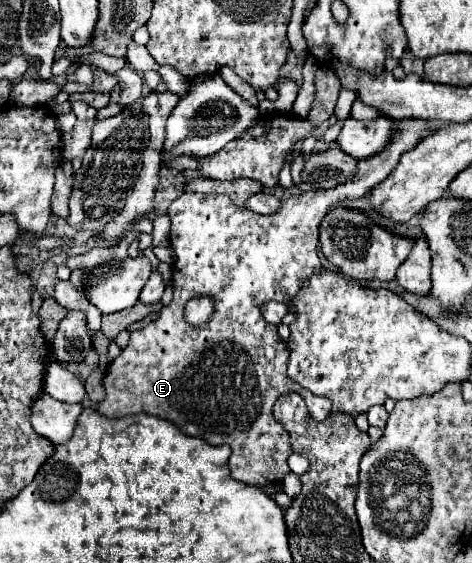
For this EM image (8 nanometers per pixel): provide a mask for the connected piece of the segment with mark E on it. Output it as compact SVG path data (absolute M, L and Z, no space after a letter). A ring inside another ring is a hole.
M394 121L394 125L398 125L398 137L394 137L394 141L390 141L390 145L386 145L378 157L358 161L358 173L354 173L350 181L334 189L316 189L292 195L274 215L258 215L246 207L236 207L226 195L182 193L178 199L174 199L168 207L168 217L172 221L170 245L176 253L176 263L172 269L174 299L170 305L160 309L156 321L130 333L132 339L128 347L110 363L104 375L102 385L106 397L96 403L96 411L110 419L138 413L162 417L178 425L178 429L182 429L186 435L200 435L210 445L228 445L232 449L230 473L236 481L258 487L282 483L290 473L286 461L292 447L286 429L272 415L276 399L280 395L298 393L306 401L308 413L314 421L326 419L332 413L332 405L330 399L318 397L296 381L290 381L286 375L288 347L278 339L276 325L262 321L260 305L266 301L288 303L298 293L302 283L322 267L318 259L318 225L334 205L366 195L372 187L386 179L388 173L392 173L402 153L440 129L440 125L434 121ZM194 297L210 297L214 301L214 317L200 327L192 327L184 319L184 307Z

